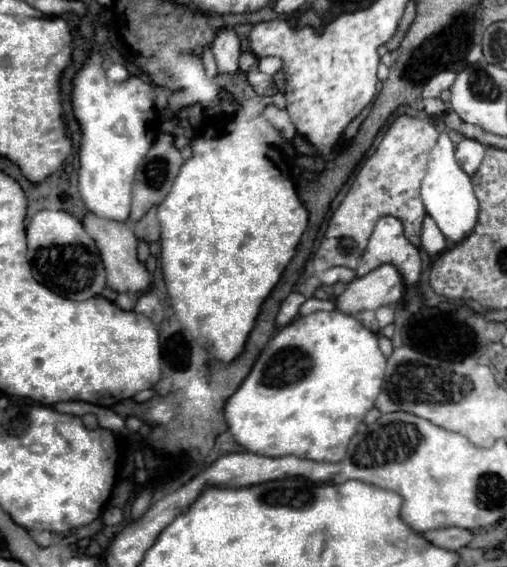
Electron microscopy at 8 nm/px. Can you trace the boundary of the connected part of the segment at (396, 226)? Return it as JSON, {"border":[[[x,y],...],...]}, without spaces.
{"border":[[[385,216],[377,222],[355,272],[357,276],[365,276],[381,264],[395,266],[401,274],[401,280],[405,282],[405,288],[415,286],[421,278],[419,250],[405,238],[403,224],[393,216]]]}

